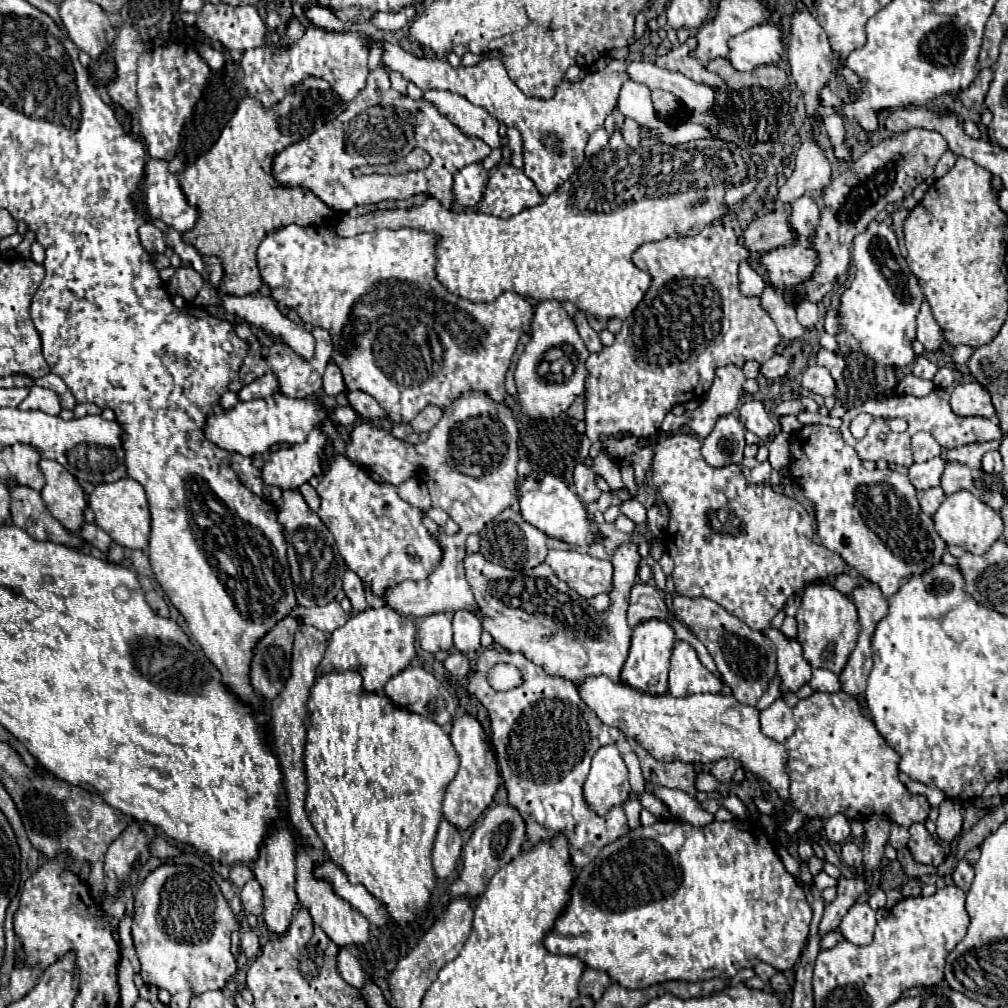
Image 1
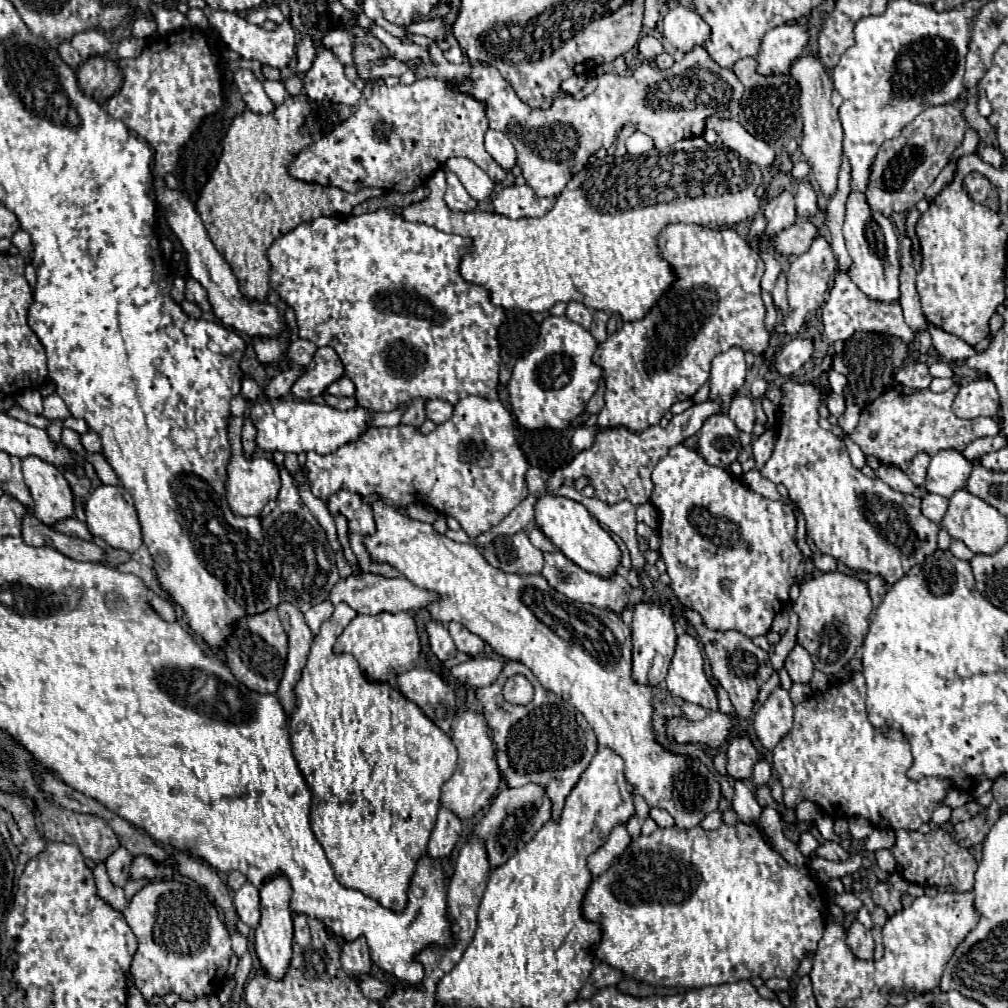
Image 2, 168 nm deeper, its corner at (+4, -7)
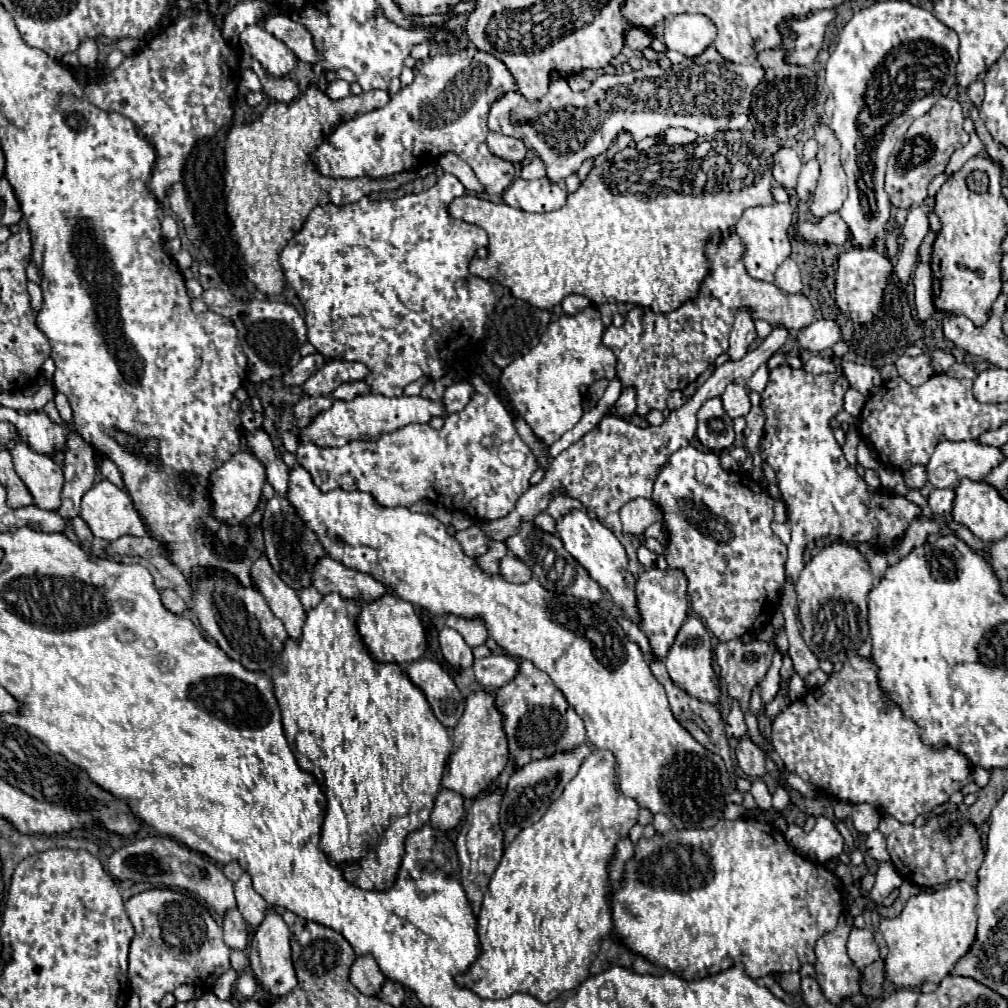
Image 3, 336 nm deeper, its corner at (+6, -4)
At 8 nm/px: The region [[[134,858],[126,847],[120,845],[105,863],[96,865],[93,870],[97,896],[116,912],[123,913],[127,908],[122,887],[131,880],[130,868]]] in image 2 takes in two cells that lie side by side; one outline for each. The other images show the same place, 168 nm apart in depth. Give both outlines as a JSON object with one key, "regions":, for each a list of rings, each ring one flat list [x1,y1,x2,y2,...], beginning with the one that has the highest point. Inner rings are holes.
{"regions":[[[121,845,108,857,105,865,108,879,112,885,124,887,126,882,131,880,130,868,134,858,135,856]],[[105,863,96,865,93,870,93,877,97,888,97,896,116,912,123,913,127,908,128,901,124,897,122,887,114,886,110,883]]]}

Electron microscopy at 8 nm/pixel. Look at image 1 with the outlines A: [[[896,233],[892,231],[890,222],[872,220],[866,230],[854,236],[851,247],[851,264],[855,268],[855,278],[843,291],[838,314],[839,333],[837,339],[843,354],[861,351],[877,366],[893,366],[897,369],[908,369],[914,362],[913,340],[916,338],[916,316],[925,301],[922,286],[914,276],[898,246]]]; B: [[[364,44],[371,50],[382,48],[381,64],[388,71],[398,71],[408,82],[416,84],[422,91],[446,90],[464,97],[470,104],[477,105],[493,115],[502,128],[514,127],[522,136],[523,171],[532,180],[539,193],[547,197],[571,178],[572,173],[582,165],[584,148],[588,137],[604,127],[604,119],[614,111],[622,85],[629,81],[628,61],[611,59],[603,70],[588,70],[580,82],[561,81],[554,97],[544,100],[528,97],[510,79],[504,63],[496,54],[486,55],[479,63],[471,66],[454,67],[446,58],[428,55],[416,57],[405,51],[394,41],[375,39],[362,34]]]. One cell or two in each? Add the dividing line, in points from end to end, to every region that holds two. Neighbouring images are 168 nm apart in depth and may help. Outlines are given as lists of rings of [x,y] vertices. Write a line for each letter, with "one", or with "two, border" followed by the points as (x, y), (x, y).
A: one
B: one

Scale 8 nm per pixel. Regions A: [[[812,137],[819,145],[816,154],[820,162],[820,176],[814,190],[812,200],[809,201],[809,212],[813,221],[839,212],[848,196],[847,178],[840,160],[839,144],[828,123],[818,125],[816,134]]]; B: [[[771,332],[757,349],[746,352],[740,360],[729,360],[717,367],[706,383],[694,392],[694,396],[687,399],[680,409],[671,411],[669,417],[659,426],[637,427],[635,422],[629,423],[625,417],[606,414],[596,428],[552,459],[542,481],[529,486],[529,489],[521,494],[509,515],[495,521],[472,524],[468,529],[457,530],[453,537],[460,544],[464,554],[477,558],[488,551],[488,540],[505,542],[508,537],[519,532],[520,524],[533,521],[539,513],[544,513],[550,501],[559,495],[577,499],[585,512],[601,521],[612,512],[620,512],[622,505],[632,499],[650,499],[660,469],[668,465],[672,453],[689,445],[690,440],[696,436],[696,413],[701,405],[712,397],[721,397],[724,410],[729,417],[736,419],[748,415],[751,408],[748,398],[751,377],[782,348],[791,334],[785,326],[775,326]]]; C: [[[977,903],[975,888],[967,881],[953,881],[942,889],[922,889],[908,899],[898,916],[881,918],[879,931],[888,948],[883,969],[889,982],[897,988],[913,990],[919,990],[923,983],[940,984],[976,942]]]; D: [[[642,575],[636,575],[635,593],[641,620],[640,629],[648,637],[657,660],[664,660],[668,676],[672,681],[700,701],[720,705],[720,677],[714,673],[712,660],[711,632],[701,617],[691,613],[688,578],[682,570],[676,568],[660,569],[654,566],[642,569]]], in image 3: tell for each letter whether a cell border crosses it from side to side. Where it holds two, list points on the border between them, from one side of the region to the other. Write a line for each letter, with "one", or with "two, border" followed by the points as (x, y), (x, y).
A: one
B: two, border (747, 387), (732, 382), (721, 392), (721, 396)
C: one
D: two, border (690, 612), (677, 630), (664, 660)

